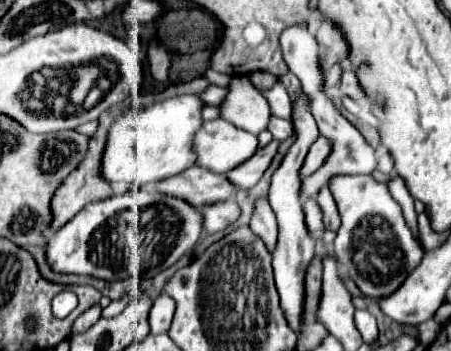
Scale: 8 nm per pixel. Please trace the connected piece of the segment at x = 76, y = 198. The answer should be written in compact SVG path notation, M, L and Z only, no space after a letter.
M113 105L113 107L109 107L105 113L101 113L101 117L99 117L99 127L97 127L97 131L89 137L89 149L87 149L87 153L85 153L85 159L83 159L83 161L79 163L79 167L77 167L75 171L71 171L71 173L59 183L59 187L55 189L53 199L51 199L51 217L53 217L53 221L51 221L51 231L61 229L61 227L63 227L69 219L73 219L87 203L91 203L91 201L101 201L101 199L109 199L109 197L113 195L111 187L109 187L105 181L101 181L101 177L99 177L99 159L101 159L101 147L105 145L105 137L107 137L109 125L111 125L113 117L117 117L121 111L123 111L121 105Z

